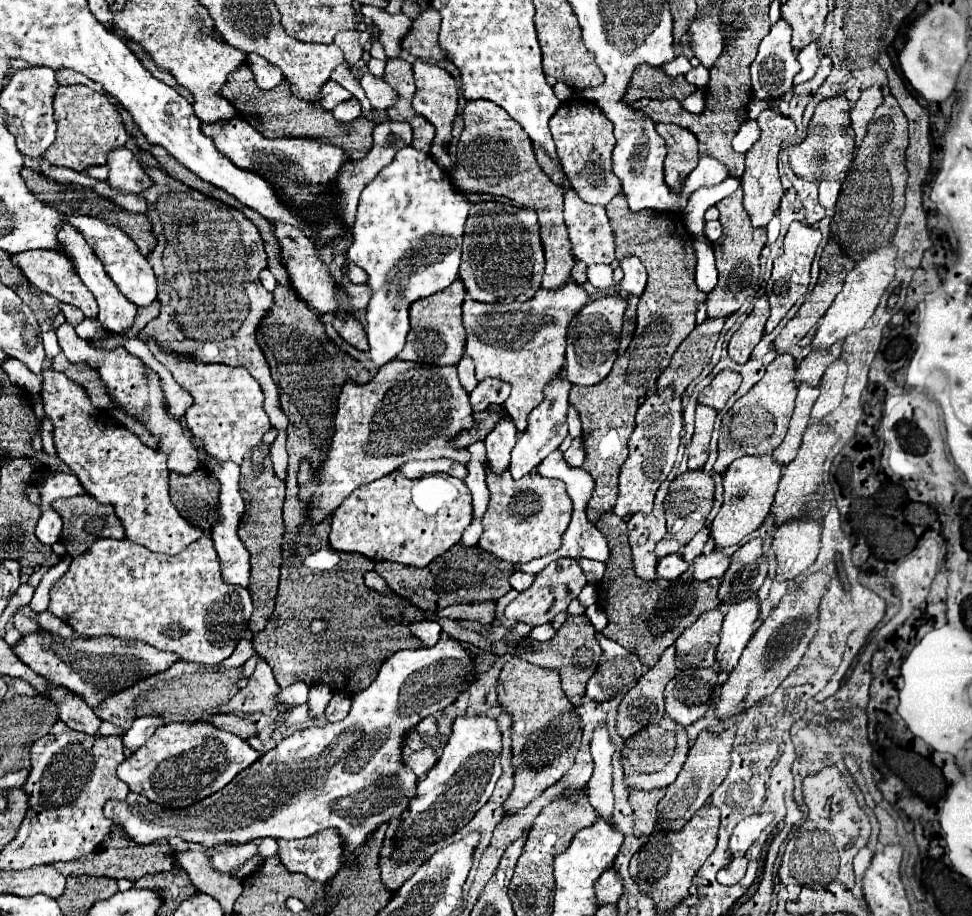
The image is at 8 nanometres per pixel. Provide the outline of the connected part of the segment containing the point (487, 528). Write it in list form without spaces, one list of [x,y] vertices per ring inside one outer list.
[[[486,464],[486,482],[490,488],[490,504],[482,518],[484,534],[478,542],[482,550],[510,564],[520,564],[560,548],[572,514],[572,502],[566,496],[562,480],[548,480],[534,472],[522,480],[514,480],[508,470],[504,470],[504,474],[492,474]]]

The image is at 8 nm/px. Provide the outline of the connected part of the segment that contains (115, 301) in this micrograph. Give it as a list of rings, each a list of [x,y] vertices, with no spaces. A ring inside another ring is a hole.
[[[64,222],[58,226],[58,244],[62,246],[62,250],[72,258],[76,270],[78,270],[78,276],[82,278],[82,282],[88,286],[88,290],[94,294],[94,298],[98,300],[98,306],[100,306],[100,314],[98,314],[98,320],[102,322],[104,328],[112,330],[112,332],[118,332],[118,334],[124,334],[132,328],[134,324],[134,318],[136,318],[136,306],[132,306],[132,302],[128,302],[128,298],[124,298],[124,294],[120,294],[118,286],[112,282],[112,278],[108,278],[108,274],[104,272],[104,266],[102,262],[96,258],[94,250],[88,246],[88,242],[84,240],[84,236],[74,228],[70,226],[70,222]]]

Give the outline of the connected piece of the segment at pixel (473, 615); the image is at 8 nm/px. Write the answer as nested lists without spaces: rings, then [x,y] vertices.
[[[474,602],[474,604],[454,604],[440,612],[436,612],[440,618],[452,618],[452,620],[476,620],[480,624],[490,624],[494,620],[494,602]]]

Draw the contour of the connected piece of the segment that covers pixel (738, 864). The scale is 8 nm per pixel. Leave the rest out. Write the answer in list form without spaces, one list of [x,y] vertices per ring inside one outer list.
[[[732,858],[724,868],[720,868],[720,872],[718,872],[718,882],[724,884],[724,886],[732,886],[732,884],[740,882],[740,880],[744,878],[746,864],[748,864],[746,858]]]

